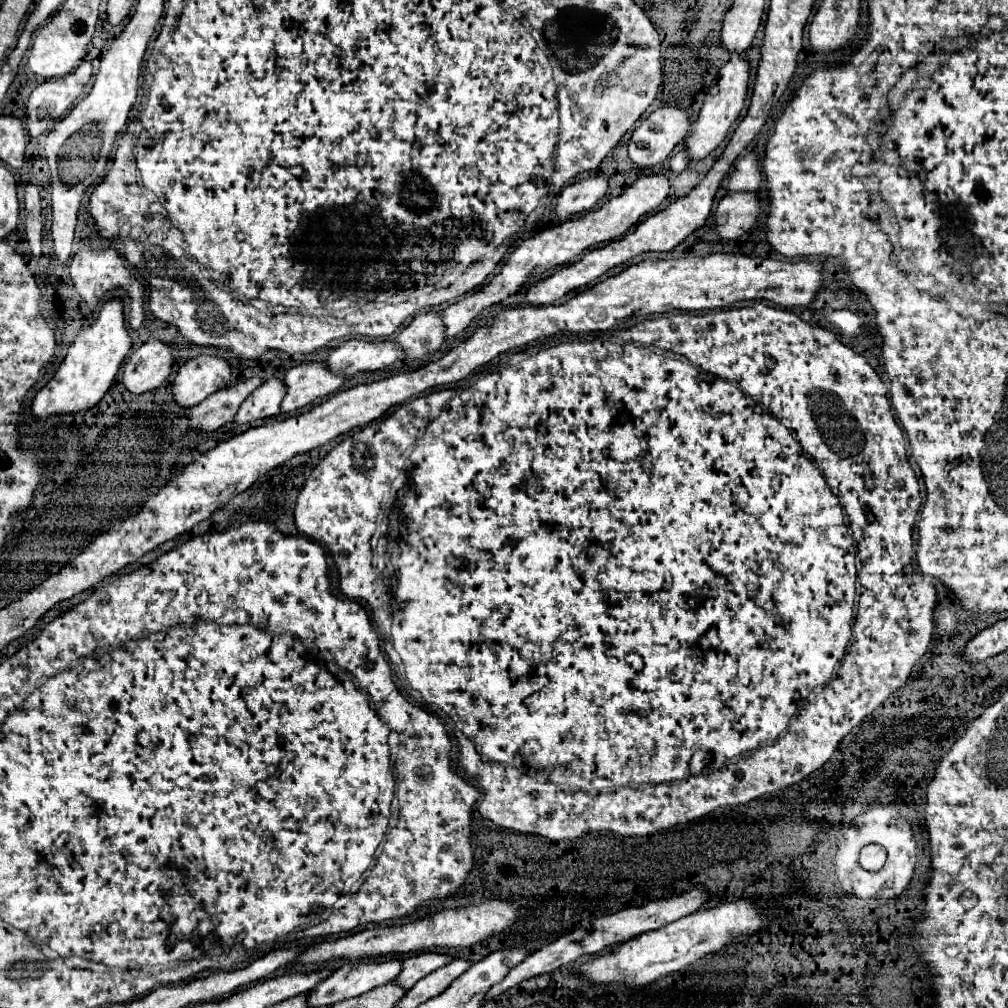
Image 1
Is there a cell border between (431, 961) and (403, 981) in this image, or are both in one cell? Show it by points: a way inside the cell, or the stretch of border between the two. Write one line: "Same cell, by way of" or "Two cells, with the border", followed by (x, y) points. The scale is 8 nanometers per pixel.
Same cell, by way of (416, 969)

